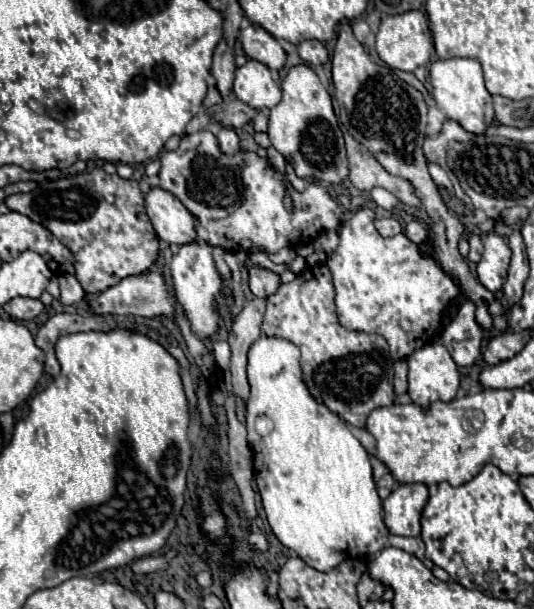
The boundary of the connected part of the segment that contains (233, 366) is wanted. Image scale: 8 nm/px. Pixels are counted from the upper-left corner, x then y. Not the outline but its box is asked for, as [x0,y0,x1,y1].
[230,299,266,403]

